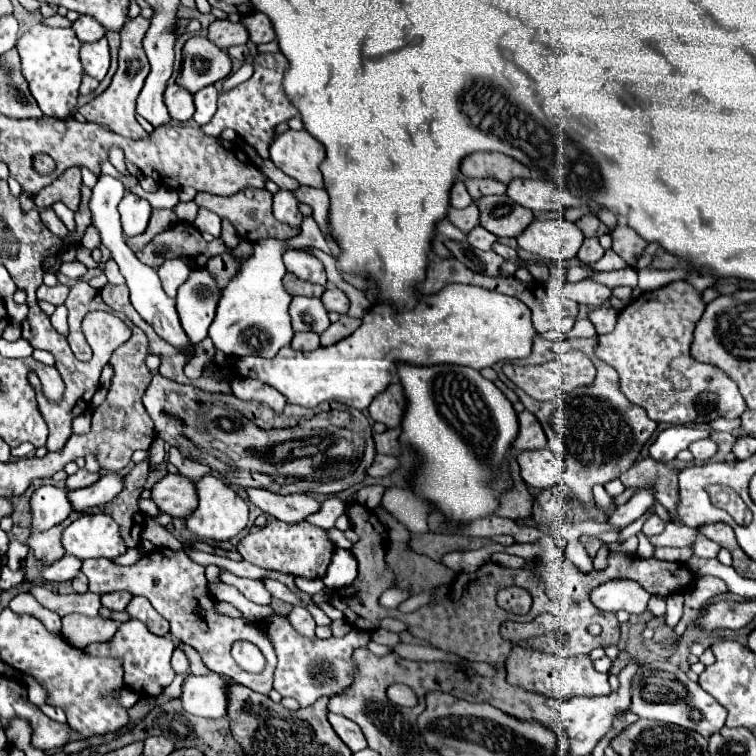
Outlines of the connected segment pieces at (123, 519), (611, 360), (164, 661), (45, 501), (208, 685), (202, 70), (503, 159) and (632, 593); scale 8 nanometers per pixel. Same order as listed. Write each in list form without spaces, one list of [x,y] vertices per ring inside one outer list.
[[[147,463],[135,465],[131,469],[131,473],[125,477],[121,493],[103,507],[103,513],[113,517],[115,523],[119,525],[121,537],[123,537],[127,547],[137,547],[141,541],[145,519],[139,511],[137,499],[139,499],[139,493],[143,489],[143,483],[147,479],[147,473],[149,473]]]
[[[687,281],[641,293],[617,319],[613,333],[599,337],[597,355],[619,373],[619,391],[647,411],[655,423],[697,425],[717,417],[737,419],[747,409],[737,385],[717,367],[703,365],[689,355],[693,329],[705,303]]]
[[[129,619],[127,623],[121,623],[115,637],[107,643],[91,643],[83,651],[93,657],[117,657],[123,663],[123,683],[131,691],[139,695],[159,695],[161,689],[165,689],[175,673],[171,669],[171,653],[175,649],[175,643],[169,637],[153,635],[141,621]]]
[[[43,485],[31,495],[31,533],[41,533],[59,525],[71,513],[67,491],[55,485]]]
[[[189,673],[181,687],[181,705],[187,713],[197,717],[207,717],[207,719],[225,717],[227,695],[225,695],[223,679],[215,673],[205,677],[197,677]]]
[[[191,37],[183,45],[183,67],[177,83],[191,93],[213,85],[231,73],[231,57],[205,37]]]
[[[501,153],[469,155],[461,161],[461,173],[465,177],[491,177],[505,185],[517,177],[529,177],[529,169],[523,163]]]
[[[611,579],[607,583],[601,583],[599,587],[591,589],[589,597],[591,603],[601,611],[625,609],[627,613],[635,615],[643,613],[649,601],[649,593],[633,579]]]

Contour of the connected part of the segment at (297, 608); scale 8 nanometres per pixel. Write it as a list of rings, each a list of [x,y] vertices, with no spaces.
[[[293,605],[289,615],[287,615],[287,619],[293,625],[293,629],[297,633],[301,633],[303,637],[309,637],[309,639],[315,637],[315,621],[309,615],[309,611],[305,611],[301,605]]]

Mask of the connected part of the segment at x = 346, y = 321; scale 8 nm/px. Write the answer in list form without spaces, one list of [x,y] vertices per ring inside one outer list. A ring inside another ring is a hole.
[[[341,315],[339,321],[331,323],[323,333],[321,333],[321,345],[333,345],[337,341],[341,341],[343,337],[351,335],[357,327],[361,325],[361,319],[355,319],[355,317],[349,317],[349,315]]]

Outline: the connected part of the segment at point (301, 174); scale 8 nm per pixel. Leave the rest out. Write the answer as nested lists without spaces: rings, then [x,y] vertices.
[[[287,129],[283,135],[277,135],[271,145],[269,145],[269,159],[275,167],[279,167],[283,173],[287,173],[289,177],[297,179],[301,185],[309,185],[309,187],[323,187],[323,179],[321,179],[321,171],[319,165],[325,159],[325,149],[323,145],[313,139],[307,131],[293,131]]]

